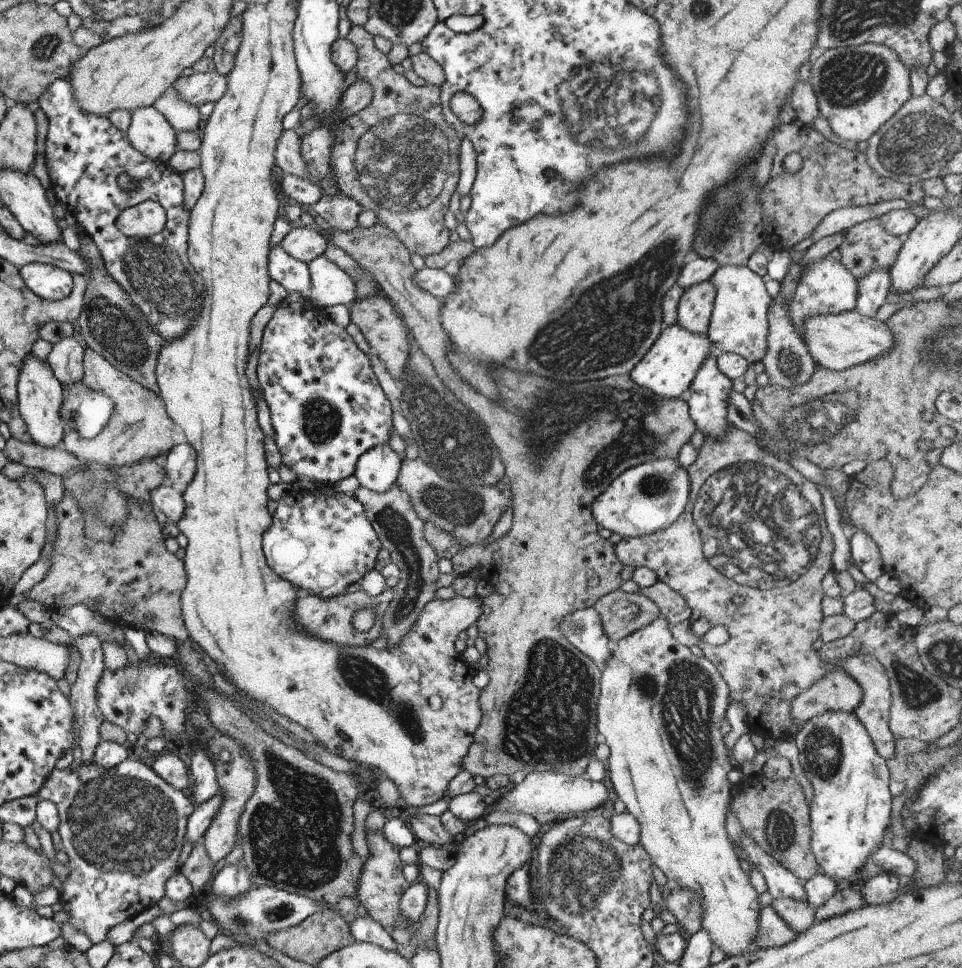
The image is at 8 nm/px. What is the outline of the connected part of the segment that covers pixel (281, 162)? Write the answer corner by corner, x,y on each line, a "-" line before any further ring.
285,129
279,134
273,158
275,158
275,166
281,172
305,179
305,174
307,174
305,166
307,164
301,160
300,139
295,130

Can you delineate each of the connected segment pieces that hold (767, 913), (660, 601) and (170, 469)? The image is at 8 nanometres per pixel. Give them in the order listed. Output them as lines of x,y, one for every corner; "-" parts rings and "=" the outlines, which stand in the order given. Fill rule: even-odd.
770,905
760,908
759,918
757,919
757,934
753,944
757,949
773,948
783,946
795,940
797,936
791,928
775,914
775,910
=
659,580
650,587
642,587
640,593
655,604
660,616
667,620
669,626
685,622
691,616
692,610
687,607
679,593
=
187,442
173,446
166,454
163,466
166,479
169,484
181,484
187,486
195,474
195,449

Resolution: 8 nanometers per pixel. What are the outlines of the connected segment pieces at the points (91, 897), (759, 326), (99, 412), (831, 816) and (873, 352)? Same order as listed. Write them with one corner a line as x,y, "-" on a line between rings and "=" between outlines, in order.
127,759
108,769
93,762
75,769
54,768
36,794
57,807
57,833
68,858
69,874
61,883
58,902
69,916
69,924
83,932
92,945
103,942
113,926
147,910
164,896
164,884
181,866
178,858
185,842
185,827
194,809
191,798
159,778
151,767
=
725,265
717,268
708,280
716,295
706,332
713,349
717,353
739,354
749,366
761,361
766,350
767,311
772,301
765,290
765,279
751,272
747,265
=
82,382
67,387
60,406
60,418
66,432
91,437
111,416
113,404
103,392
88,391
=
823,712
806,720
793,734
798,751
798,761
803,776
811,784
813,798
808,806
809,828
811,832
810,848
815,856
817,873
822,873
841,881
857,877
867,856
882,846
883,834
889,824
891,796
887,789
889,773
885,761
875,750
870,736
863,724
854,716
854,712
=
849,311
841,314
809,316
803,322
803,342
809,356
820,367
839,371
879,358
890,350
894,342
889,327
873,317
861,316
859,312

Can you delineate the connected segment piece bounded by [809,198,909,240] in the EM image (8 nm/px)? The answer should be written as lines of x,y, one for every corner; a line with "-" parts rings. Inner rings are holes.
891,199
887,202
867,204
864,207
847,207
838,208
831,211
809,234
809,238
817,240
828,234
841,232
854,224
860,223
867,219
878,218
890,210
907,210
905,206
909,206
904,200

